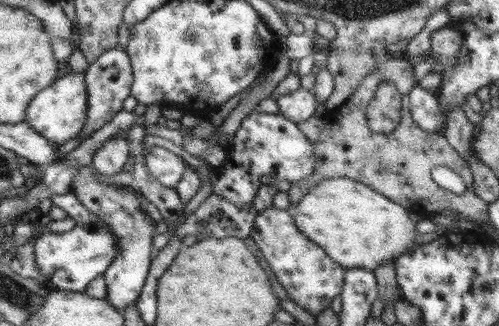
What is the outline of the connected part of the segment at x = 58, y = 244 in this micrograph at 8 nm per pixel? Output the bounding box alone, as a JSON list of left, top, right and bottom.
[33,202,120,292]

